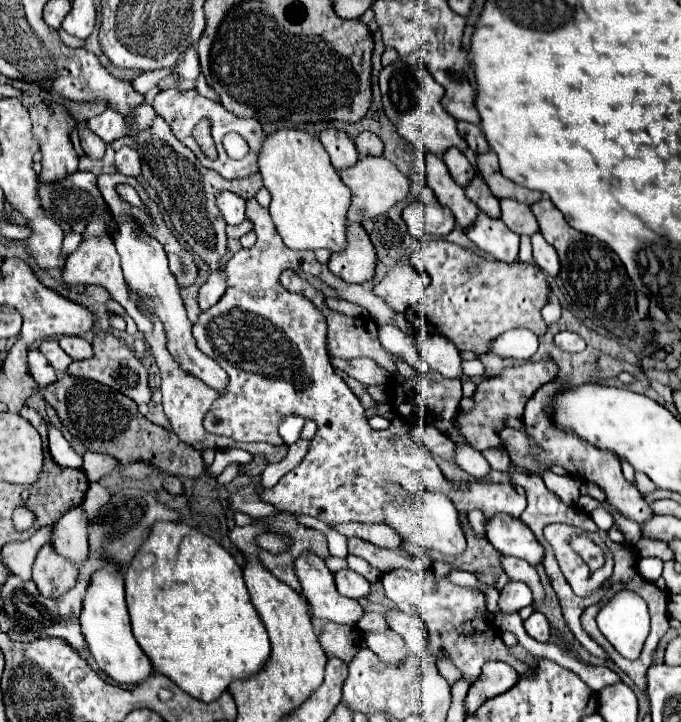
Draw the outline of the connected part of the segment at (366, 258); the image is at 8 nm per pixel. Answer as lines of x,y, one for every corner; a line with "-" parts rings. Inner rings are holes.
360,224
348,226
348,248
342,254
332,254
328,268
350,284
364,284
374,278
376,250

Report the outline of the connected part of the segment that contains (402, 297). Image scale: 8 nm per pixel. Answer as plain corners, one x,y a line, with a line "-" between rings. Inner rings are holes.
402,262
388,270
388,274
372,288
394,312
406,312
408,306
416,304
422,296
430,278
412,268
412,264

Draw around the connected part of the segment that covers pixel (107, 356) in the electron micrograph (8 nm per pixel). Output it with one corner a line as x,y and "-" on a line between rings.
104,332
96,334
92,344
96,344
96,354
90,360
72,362
66,372
72,376
78,376
78,378
88,378
88,380
96,380
100,384
106,384
106,386
130,396
136,404
148,404
152,398
152,390
148,384
148,368
136,358
136,354
128,348
128,344
120,338
114,338

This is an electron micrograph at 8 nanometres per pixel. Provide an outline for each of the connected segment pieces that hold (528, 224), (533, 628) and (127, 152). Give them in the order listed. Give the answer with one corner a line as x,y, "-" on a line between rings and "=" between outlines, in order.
506,198
506,200
500,200
500,208
502,208
502,220
516,234
532,236
538,232
538,222
534,220
530,206
=
534,612
528,620
524,620
524,628
528,632
528,636
532,636
538,642
548,642
550,640
550,626
548,620
542,612
=
128,146
118,150
116,152
116,168
118,168
118,172
122,172
126,176
138,178
140,176
140,156
138,156
138,152
128,148

